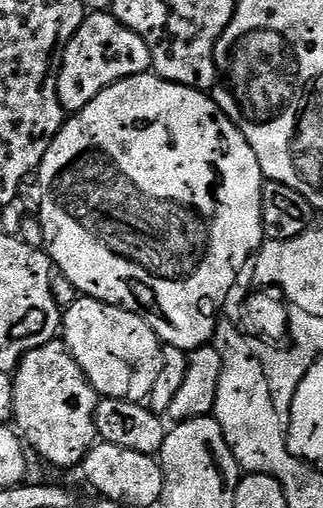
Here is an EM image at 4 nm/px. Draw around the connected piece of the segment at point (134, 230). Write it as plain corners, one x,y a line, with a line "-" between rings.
147,73
133,75
113,83
100,92
84,109
73,112
63,122
62,128
48,145
44,161
38,166
36,180
42,190
42,200
38,203
36,218
42,223
44,250
57,274
63,275
75,287
79,296
99,299
136,313
143,319
165,345
176,345
184,352
205,347
218,330
220,316
218,310
226,303
234,282
242,270
247,270
257,250
264,242
262,234
262,185
264,176
252,145
240,133
240,129
218,108
217,103
205,91
194,91
191,87
169,83
159,75

